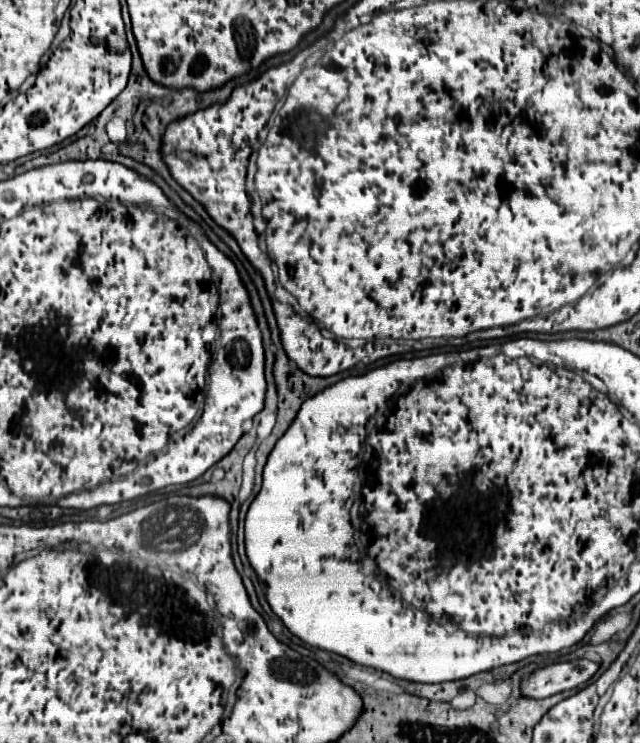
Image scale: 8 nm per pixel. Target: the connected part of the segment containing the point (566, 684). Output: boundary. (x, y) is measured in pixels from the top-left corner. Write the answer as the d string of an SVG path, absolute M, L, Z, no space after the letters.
M575 659L567 663L555 663L543 669L537 669L533 675L529 675L527 683L521 685L523 695L533 699L543 699L559 691L575 689L589 681L595 671L599 669L599 663L589 659Z

